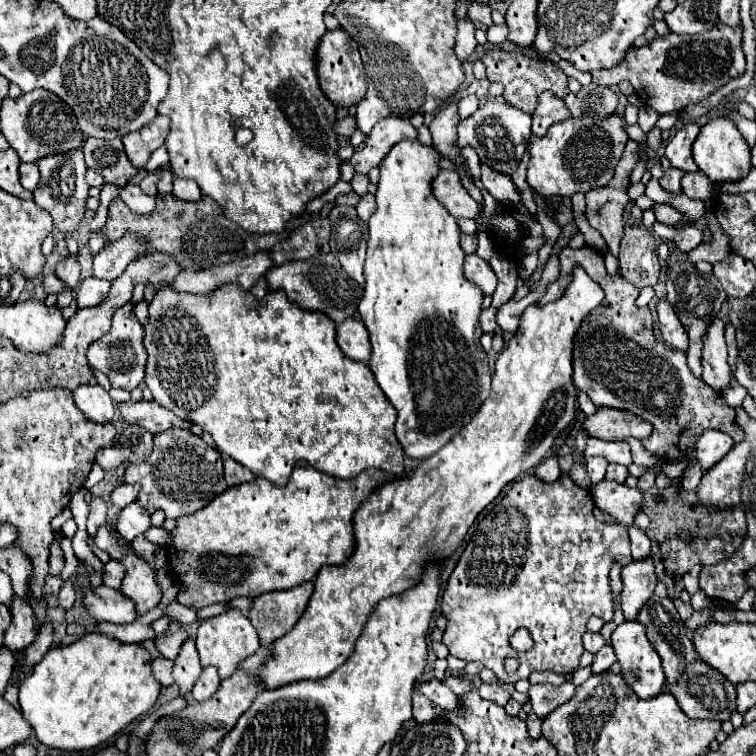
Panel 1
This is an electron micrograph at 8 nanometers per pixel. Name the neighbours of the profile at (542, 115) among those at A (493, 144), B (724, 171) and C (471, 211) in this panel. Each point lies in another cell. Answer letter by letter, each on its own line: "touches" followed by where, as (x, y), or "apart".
A: touches (531, 125)
B: apart
C: apart

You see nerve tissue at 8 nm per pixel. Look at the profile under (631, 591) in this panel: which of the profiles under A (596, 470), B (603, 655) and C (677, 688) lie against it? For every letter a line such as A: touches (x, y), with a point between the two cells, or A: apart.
A: apart
B: apart
C: apart

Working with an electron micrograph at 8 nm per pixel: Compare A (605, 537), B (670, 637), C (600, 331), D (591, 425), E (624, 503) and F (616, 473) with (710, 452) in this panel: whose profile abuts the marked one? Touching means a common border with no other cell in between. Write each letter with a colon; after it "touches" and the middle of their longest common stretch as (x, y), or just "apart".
A: apart
B: apart
C: touches (720, 431)
D: apart
E: apart
F: apart

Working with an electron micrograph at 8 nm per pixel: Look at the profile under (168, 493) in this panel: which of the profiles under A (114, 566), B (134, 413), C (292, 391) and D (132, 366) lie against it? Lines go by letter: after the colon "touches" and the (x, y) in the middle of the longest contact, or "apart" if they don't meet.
A: apart
B: touches (172, 428)
C: touches (220, 452)
D: apart

